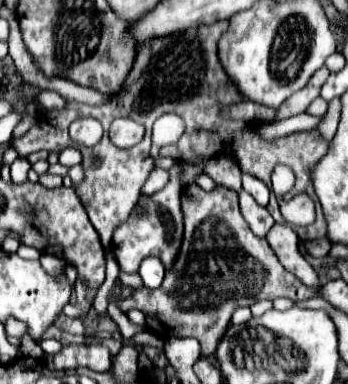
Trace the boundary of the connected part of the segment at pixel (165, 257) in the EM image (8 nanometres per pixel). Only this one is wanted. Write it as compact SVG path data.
M181 164L173 166L173 178L165 186L165 190L153 196L141 196L137 208L129 214L129 218L119 224L113 232L113 254L125 272L135 272L139 262L147 256L157 256L165 270L173 268L181 252L181 238L183 238L183 212L181 212L181 186L183 186L183 168Z

